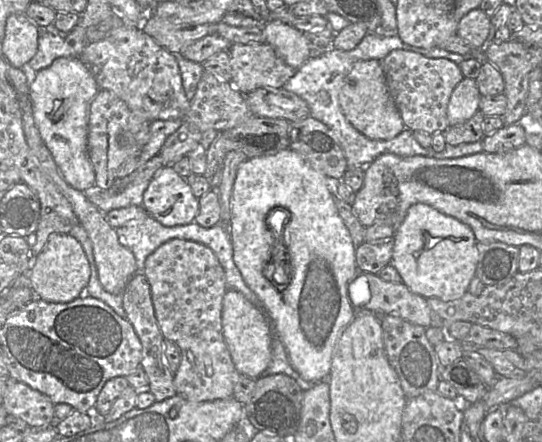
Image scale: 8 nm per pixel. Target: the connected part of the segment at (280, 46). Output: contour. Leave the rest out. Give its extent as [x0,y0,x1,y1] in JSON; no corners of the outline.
[262,20,310,70]

